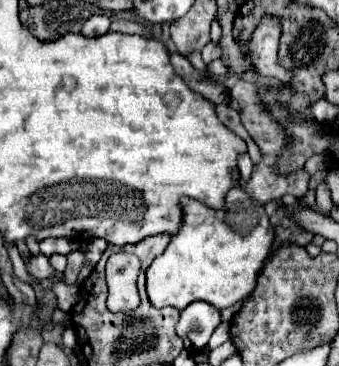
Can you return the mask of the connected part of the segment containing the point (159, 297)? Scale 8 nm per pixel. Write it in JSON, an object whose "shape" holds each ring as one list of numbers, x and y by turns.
{"shape":[[232,188,222,208,204,206,188,196,180,198,180,208,182,224,176,236,146,270,146,292,152,306,184,310,190,302,204,300,216,308,228,308,248,296,274,240,264,204,250,198,242,188]]}

